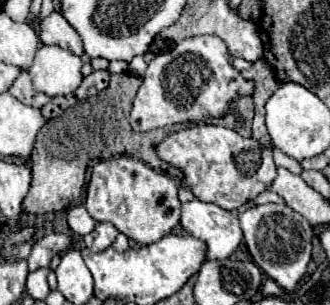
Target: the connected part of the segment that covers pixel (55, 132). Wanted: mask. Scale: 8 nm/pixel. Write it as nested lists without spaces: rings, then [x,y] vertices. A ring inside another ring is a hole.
[[[112,73],[110,85],[104,91],[100,91],[98,95],[92,95],[90,99],[78,101],[74,107],[68,107],[58,119],[50,119],[38,131],[34,153],[30,157],[32,185],[24,199],[26,213],[42,215],[42,213],[58,213],[68,209],[70,203],[78,199],[86,183],[86,171],[90,161],[112,159],[116,155],[136,157],[148,163],[156,171],[164,171],[172,177],[184,179],[178,167],[170,167],[170,163],[158,159],[158,153],[156,153],[158,143],[162,143],[162,139],[166,139],[169,133],[182,129],[184,123],[176,124],[175,127],[154,129],[147,133],[132,131],[130,127],[130,107],[140,83],[142,79],[136,75]]]

